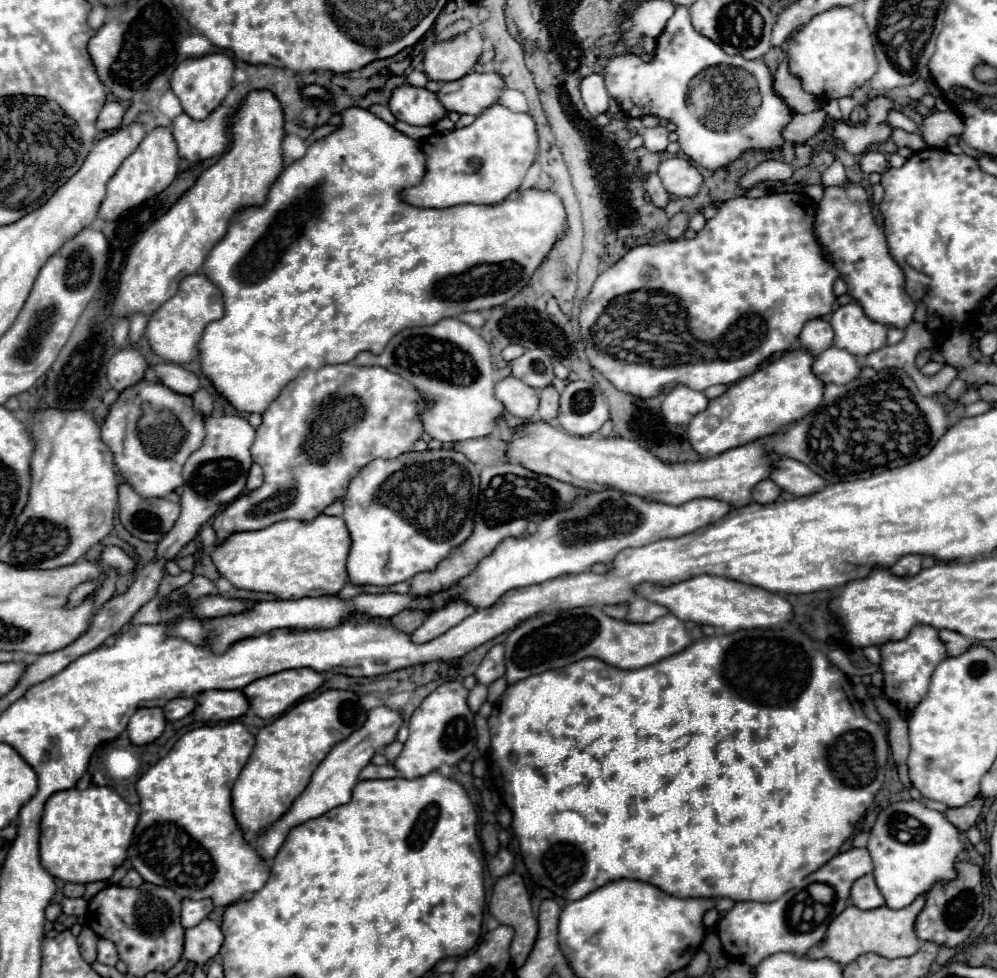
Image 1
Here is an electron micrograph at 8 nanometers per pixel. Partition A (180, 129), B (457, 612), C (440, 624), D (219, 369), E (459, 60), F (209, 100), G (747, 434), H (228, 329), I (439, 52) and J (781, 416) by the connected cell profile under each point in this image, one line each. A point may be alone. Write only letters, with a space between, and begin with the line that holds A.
A
B C
D H
E I
F
G J

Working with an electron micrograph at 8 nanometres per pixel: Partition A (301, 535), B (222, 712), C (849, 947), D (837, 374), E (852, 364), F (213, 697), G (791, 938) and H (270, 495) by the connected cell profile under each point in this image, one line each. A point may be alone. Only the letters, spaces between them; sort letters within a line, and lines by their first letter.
A
B F
C
D E
G
H

